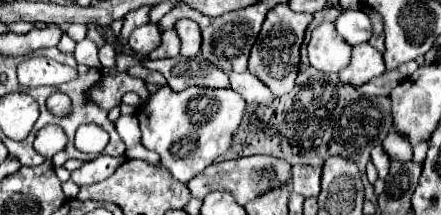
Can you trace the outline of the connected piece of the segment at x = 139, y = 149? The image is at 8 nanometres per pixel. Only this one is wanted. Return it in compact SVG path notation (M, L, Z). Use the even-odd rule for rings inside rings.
M121 115L115 123L121 139L125 141L125 149L127 149L127 157L129 159L143 159L149 163L159 163L159 155L155 151L149 151L143 147L141 143L141 131L139 131L139 123L137 123L137 115Z

